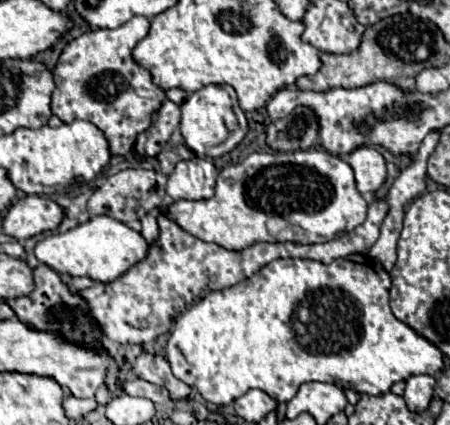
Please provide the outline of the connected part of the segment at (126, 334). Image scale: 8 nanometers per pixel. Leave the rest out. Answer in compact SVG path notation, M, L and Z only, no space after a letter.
M372 201L368 205L368 217L366 221L356 227L350 233L344 233L342 237L328 241L328 243L318 243L318 245L294 245L294 243L256 243L248 249L242 251L228 251L216 243L204 243L200 239L196 239L194 235L186 233L176 221L170 221L170 217L166 217L166 213L162 213L164 207L158 209L158 227L162 231L162 239L158 237L152 245L148 255L134 265L132 269L128 269L122 277L118 277L116 281L110 283L96 283L90 289L80 291L80 297L86 297L86 307L90 309L90 317L94 317L94 321L98 323L98 327L102 329L102 335L106 339L112 339L120 344L143 344L156 339L160 333L166 333L170 327L170 321L176 313L182 313L194 299L198 299L202 293L206 291L220 291L226 287L232 287L236 283L240 283L244 277L252 277L256 271L260 271L264 265L268 265L270 261L278 259L278 257L300 257L300 259L314 259L320 263L330 263L332 259L338 257L348 257L352 253L366 253L378 239L378 229L380 223L388 211L386 201Z

